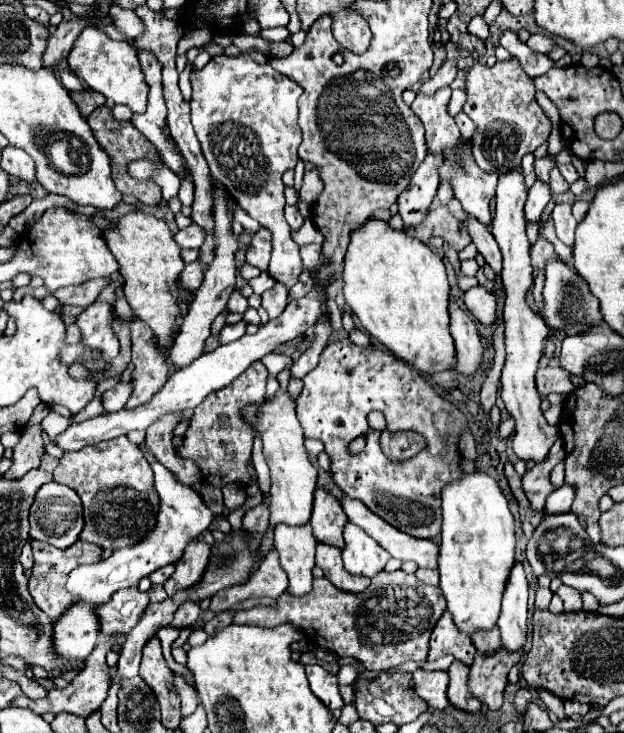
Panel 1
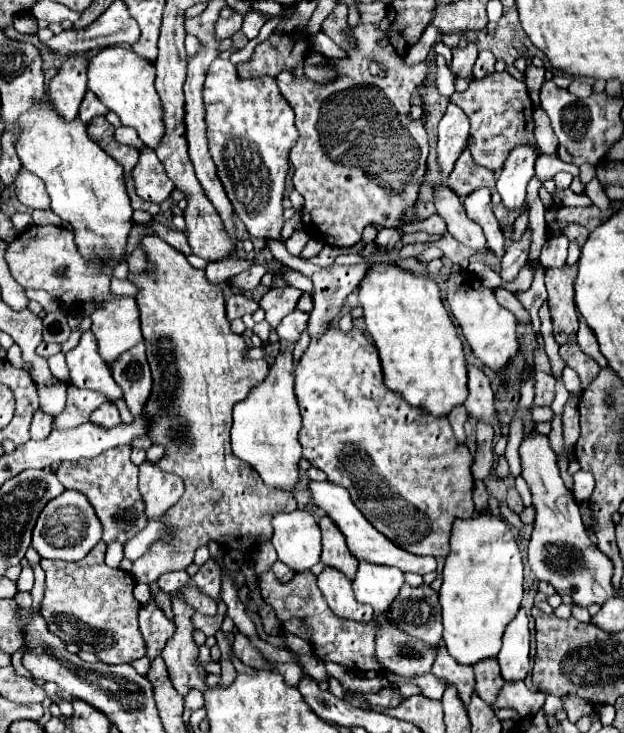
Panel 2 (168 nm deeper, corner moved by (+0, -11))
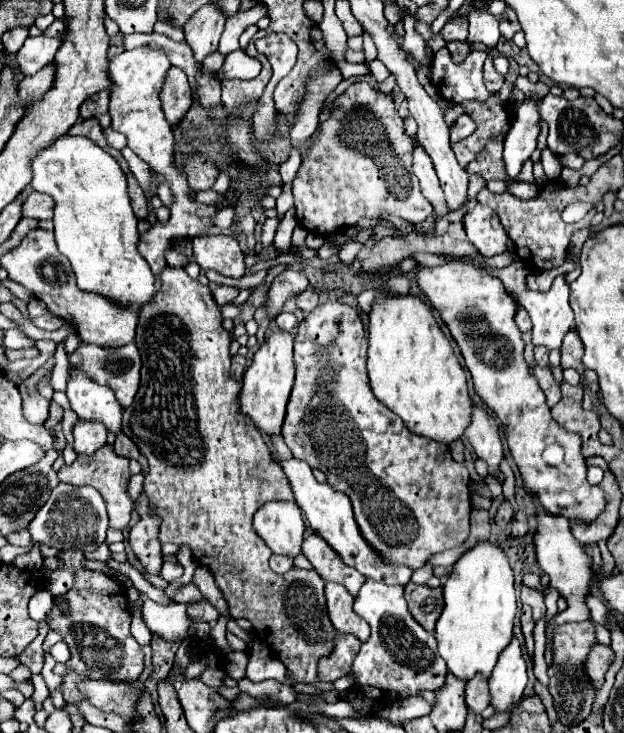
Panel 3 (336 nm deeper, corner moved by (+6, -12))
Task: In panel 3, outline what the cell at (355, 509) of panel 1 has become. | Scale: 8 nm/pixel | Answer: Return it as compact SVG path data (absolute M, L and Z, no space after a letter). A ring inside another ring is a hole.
M290 458L290 460L284 460L280 462L284 474L288 476L290 480L290 486L294 490L294 498L296 498L296 504L300 506L300 510L304 512L308 524L312 526L312 530L322 536L338 554L340 558L350 564L352 568L356 568L360 574L364 574L366 578L372 578L372 580L380 580L380 582L386 582L386 584L402 584L406 586L410 582L410 576L412 576L412 568L406 568L404 564L386 564L386 560L382 560L382 556L378 556L378 552L374 552L374 548L370 548L370 544L366 544L356 520L354 520L354 514L352 514L352 506L350 506L350 500L346 498L344 492L338 492L334 488L330 488L328 484L320 484L314 474L312 474L312 468L302 462L302 460L296 460L296 458Z

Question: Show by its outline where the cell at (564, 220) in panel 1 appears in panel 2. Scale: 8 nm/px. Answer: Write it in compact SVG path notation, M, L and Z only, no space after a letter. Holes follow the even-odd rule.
M560 235L546 241L546 245L542 247L540 263L544 267L564 267L566 257L568 257L568 237Z

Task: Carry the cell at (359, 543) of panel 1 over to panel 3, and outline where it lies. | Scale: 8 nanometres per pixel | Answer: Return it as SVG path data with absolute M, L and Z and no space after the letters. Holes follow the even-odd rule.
M366 578L358 596L354 598L356 614L362 616L372 628L368 642L362 644L352 664L352 674L358 684L354 686L354 690L376 702L402 700L418 696L420 690L436 690L444 684L444 676L448 670L446 662L436 650L434 634L426 632L412 618L402 590L402 586L388 586Z

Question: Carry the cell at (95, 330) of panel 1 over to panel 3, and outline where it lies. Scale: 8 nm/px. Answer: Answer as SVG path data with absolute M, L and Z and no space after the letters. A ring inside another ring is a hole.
M68 368L68 400L72 410L84 420L98 420L110 432L120 432L122 406L118 404L114 390L106 388L90 376L82 376L80 368Z

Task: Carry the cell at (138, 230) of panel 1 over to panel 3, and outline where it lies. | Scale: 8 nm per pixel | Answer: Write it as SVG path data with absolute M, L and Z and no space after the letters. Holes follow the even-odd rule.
M172 266L160 272L160 280L162 286L154 300L140 308L136 346L142 356L142 380L132 406L124 410L122 418L122 432L148 460L150 470L144 488L152 504L162 512L160 544L172 542L188 546L198 564L208 566L214 574L230 606L230 616L250 620L258 638L276 652L294 680L316 684L320 682L318 660L330 654L334 640L334 626L326 612L324 580L318 572L296 566L278 576L268 566L268 558L272 556L270 548L252 528L252 516L262 504L270 500L294 502L294 492L280 464L272 458L262 434L238 412L240 384L228 376L232 338L222 328L220 308L210 296L208 286L190 278L184 268Z

